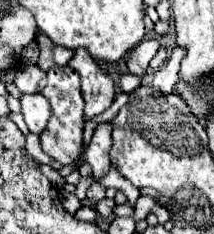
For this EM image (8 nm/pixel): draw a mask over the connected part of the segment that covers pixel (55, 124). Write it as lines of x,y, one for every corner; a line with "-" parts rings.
70,67
50,69
48,75
40,81
38,93
42,93
52,107
52,115
48,119
48,125
46,125
44,133
40,133
40,147
56,163
70,165
80,155
82,133
84,133
84,99
80,93
80,75

